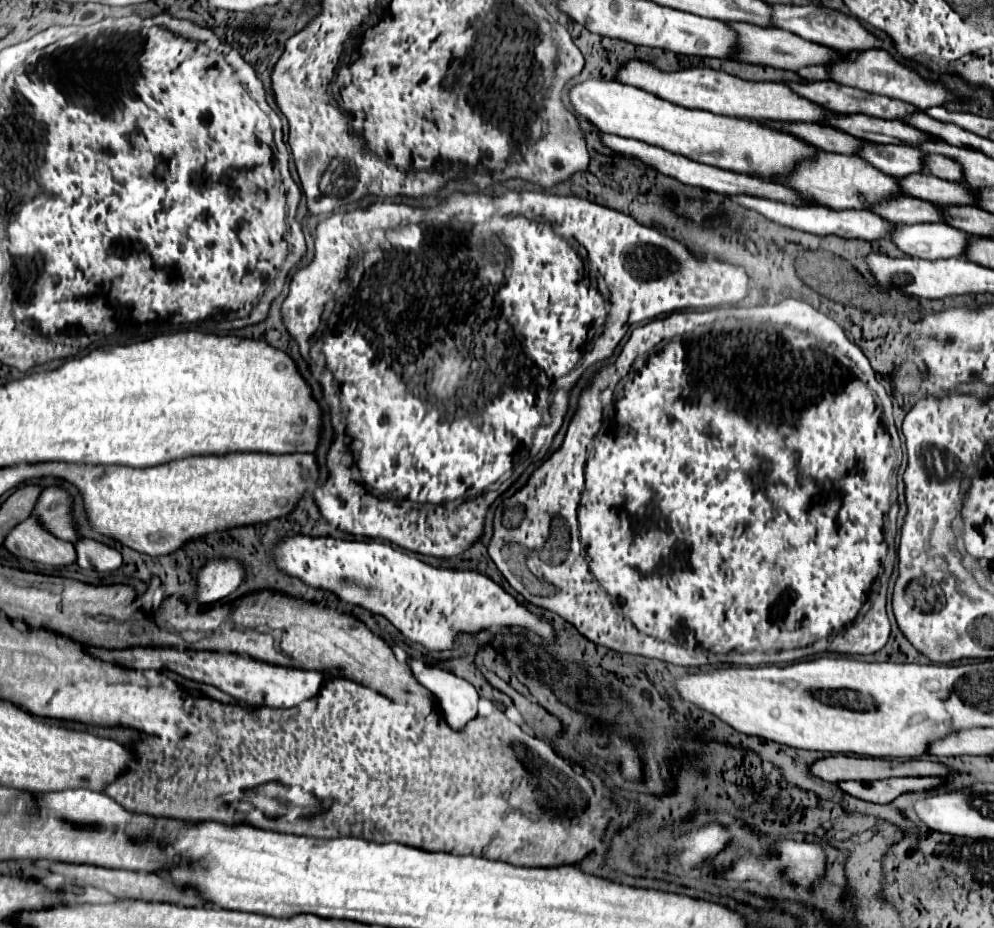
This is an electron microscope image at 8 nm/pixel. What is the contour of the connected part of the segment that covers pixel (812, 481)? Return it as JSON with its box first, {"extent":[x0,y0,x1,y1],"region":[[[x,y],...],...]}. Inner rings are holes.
{"extent":[489,299,903,667],"region":[[[799,299],[781,301],[777,315],[779,317],[761,317],[759,321],[773,323],[773,325],[761,325],[739,319],[719,319],[719,309],[677,311],[663,319],[653,319],[645,327],[637,327],[633,331],[627,343],[635,343],[635,357],[633,357],[635,365],[631,365],[631,373],[627,373],[627,377],[619,381],[619,389],[615,391],[613,431],[595,435],[597,439],[593,441],[591,445],[593,449],[587,455],[587,465],[585,465],[585,453],[593,437],[591,433],[587,433],[585,427],[601,425],[597,411],[587,401],[597,399],[595,395],[611,395],[611,389],[601,385],[601,381],[591,381],[591,385],[581,391],[563,445],[531,473],[529,483],[525,487],[515,491],[513,497],[505,499],[495,511],[493,537],[489,541],[489,557],[503,573],[503,577],[509,581],[509,585],[525,597],[525,601],[557,613],[567,623],[575,625],[575,629],[595,645],[603,645],[617,653],[661,659],[665,663],[681,667],[703,667],[719,663],[749,665],[749,667],[775,665],[775,663],[789,663],[823,651],[841,655],[871,655],[887,643],[891,625],[885,611],[885,595],[892,574],[890,569],[893,570],[895,565],[886,567],[889,565],[883,566],[883,561],[889,553],[889,545],[893,546],[898,533],[899,504],[896,486],[903,455],[899,432],[893,417],[891,397],[878,382],[874,372],[866,370],[872,368],[867,357],[854,342],[847,339],[845,331],[833,319],[829,319],[827,315],[819,313],[809,303]],[[577,469],[583,469],[583,493],[579,497],[579,503],[577,503],[579,485],[575,483]],[[623,619],[629,619],[639,633],[623,631]],[[797,649],[801,651],[801,655],[791,659],[725,659],[731,651],[743,655],[749,651],[779,653]]]}

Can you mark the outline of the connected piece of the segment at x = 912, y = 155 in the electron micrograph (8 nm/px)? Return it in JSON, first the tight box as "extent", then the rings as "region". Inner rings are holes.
{"extent":[859,143,925,177],"region":[[[871,143],[859,151],[859,157],[867,159],[879,171],[893,177],[907,177],[911,173],[923,173],[923,157],[925,153],[915,153],[915,149],[907,145],[879,145]]]}

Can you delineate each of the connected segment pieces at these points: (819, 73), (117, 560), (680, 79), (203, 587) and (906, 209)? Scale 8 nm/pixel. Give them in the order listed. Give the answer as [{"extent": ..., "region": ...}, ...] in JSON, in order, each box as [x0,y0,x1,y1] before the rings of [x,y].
[{"extent":[797,67,833,81],"region":[[[803,67],[803,69],[799,69],[797,71],[799,73],[799,77],[803,77],[805,81],[831,81],[833,77],[827,77],[827,73],[823,73],[823,69],[819,69],[819,67]]]},{"extent":[77,539,121,571],"region":[[[79,539],[77,547],[77,563],[83,569],[97,569],[97,571],[113,571],[121,567],[121,553],[115,547],[99,543],[95,539]]]},{"extent":[617,61,827,125],"region":[[[629,61],[619,71],[617,81],[645,89],[649,93],[655,93],[661,99],[667,99],[687,109],[703,109],[715,115],[729,115],[729,117],[751,119],[751,121],[781,121],[781,123],[803,121],[803,123],[823,125],[823,113],[827,113],[825,107],[815,105],[813,101],[807,101],[805,97],[799,97],[797,93],[791,93],[787,85],[743,81],[739,77],[733,77],[729,73],[715,71],[709,67],[693,67],[693,69],[685,69],[677,73],[665,73],[643,61]]]},{"extent":[197,559,243,603],"region":[[[211,559],[197,573],[197,601],[215,603],[227,597],[243,581],[243,567],[233,559]]]},{"extent":[873,195,943,225],"region":[[[907,195],[883,201],[883,203],[875,205],[873,211],[899,225],[943,223],[943,213],[939,213],[939,205],[917,199],[917,197],[907,197]]]}]

